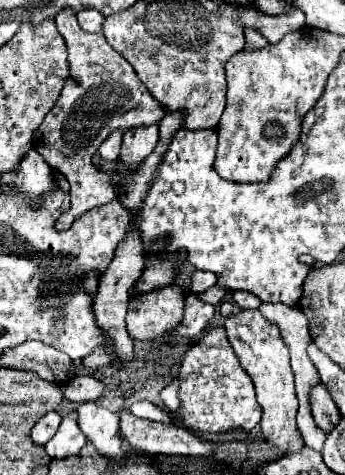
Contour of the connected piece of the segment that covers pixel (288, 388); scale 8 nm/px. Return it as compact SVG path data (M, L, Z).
M241 309L235 315L229 315L225 321L225 331L229 337L229 343L233 345L241 367L249 373L255 391L257 401L263 409L261 419L261 435L271 445L279 447L283 453L299 453L305 443L297 429L295 415L297 415L297 395L293 385L293 371L289 365L289 347L285 345L279 327L273 321L267 321L259 309Z

